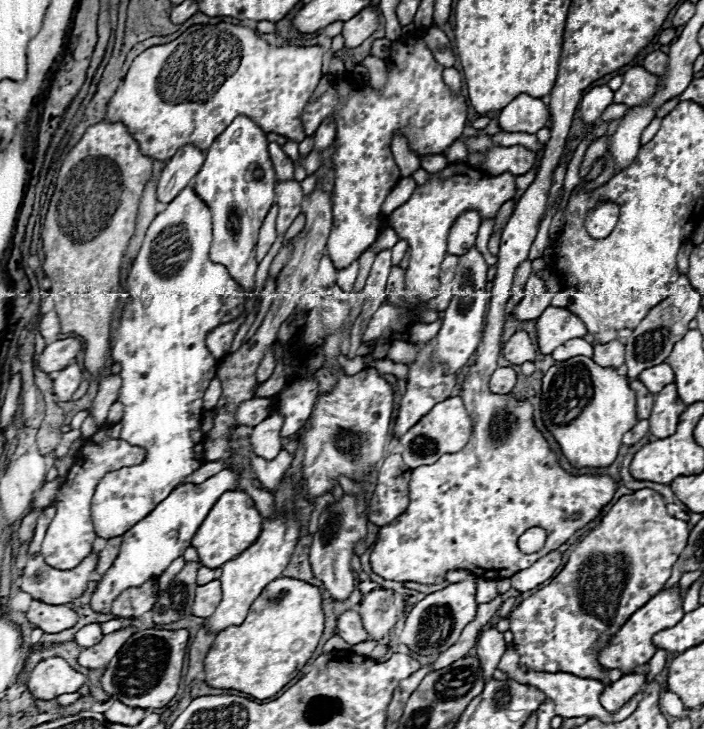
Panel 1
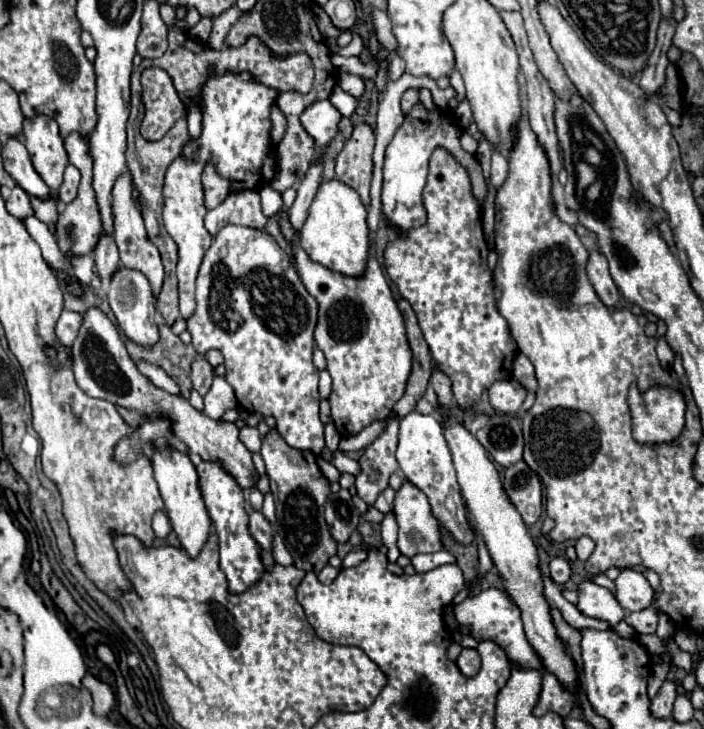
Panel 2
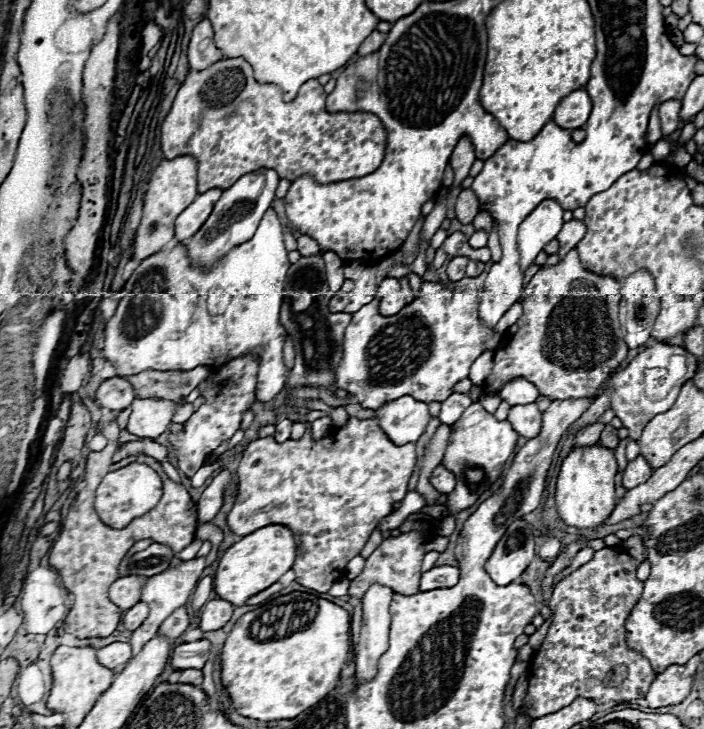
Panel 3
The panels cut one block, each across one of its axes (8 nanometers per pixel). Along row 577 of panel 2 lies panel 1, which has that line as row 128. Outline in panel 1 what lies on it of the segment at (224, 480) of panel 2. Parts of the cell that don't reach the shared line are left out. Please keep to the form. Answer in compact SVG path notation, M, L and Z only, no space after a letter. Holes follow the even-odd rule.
M236 116L216 142L212 142L206 160L194 178L196 196L212 212L214 240L208 256L212 262L226 266L240 288L254 288L254 274L258 268L256 240L262 220L274 204L274 184L276 174L268 156L266 134L248 116Z

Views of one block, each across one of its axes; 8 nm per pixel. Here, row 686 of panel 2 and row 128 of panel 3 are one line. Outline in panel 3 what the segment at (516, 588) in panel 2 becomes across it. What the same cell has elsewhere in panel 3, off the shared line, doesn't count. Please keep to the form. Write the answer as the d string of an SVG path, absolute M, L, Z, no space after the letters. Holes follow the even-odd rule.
M576 90L572 94L568 94L556 108L552 120L568 130L576 130L582 128L588 120L592 112L592 100L588 96L586 90Z

